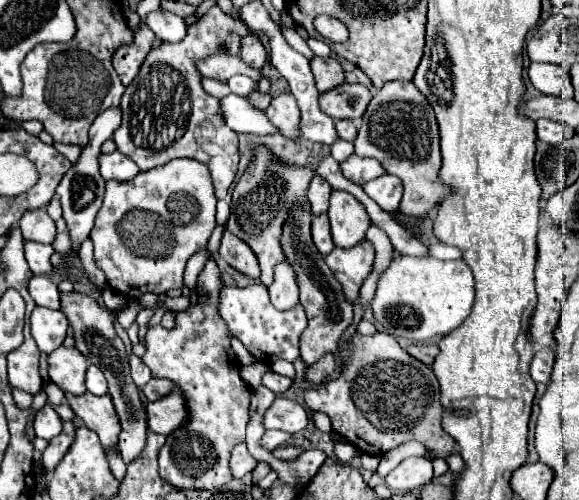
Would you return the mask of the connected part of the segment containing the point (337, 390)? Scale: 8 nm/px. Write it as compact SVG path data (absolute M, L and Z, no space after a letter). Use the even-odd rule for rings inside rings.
M390 333L364 337L352 335L352 355L344 371L314 389L304 391L304 401L312 411L322 411L332 421L332 431L358 447L362 453L384 455L408 441L418 441L428 449L428 459L446 459L454 451L454 439L440 427L442 405L440 387L432 369L408 355Z

